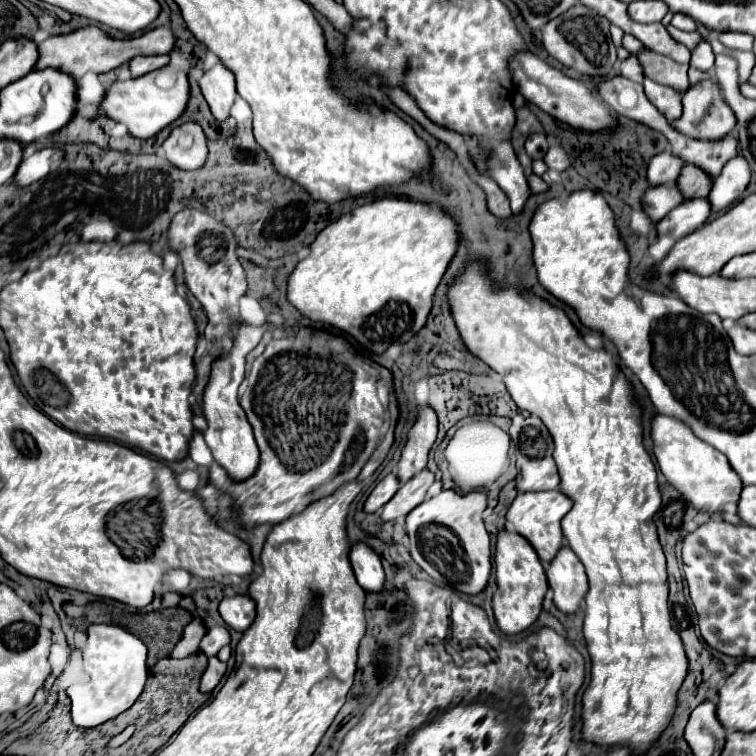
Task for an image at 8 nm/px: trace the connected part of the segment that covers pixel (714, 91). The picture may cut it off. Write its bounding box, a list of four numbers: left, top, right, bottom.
[673,80,735,140]

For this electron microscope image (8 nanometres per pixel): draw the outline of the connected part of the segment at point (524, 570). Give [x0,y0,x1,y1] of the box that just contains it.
[493,530,547,636]

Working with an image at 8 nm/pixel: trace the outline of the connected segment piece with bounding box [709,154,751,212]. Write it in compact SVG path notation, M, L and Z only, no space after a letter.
M737 154L733 160L729 160L723 166L719 178L713 180L713 188L709 192L711 210L719 212L719 210L725 210L727 206L731 206L747 188L749 176L751 176L749 164L741 154Z

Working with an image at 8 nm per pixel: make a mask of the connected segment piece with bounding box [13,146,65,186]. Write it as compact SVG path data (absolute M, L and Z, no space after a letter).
M55 146L33 152L31 156L23 158L13 182L17 186L29 186L29 184L45 178L51 172L51 166L59 164L63 160L63 156L65 156L65 152L55 148Z

